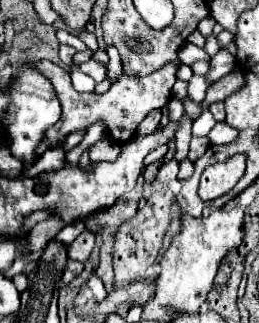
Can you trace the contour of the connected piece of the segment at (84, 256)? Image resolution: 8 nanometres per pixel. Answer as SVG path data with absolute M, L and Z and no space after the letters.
M83 231L71 245L69 245L69 251L67 251L67 257L73 259L73 261L81 261L85 263L91 255L95 247L95 235L89 233L89 231Z

